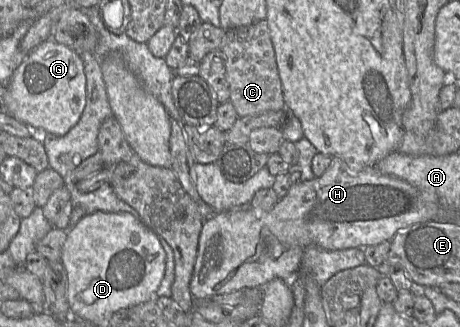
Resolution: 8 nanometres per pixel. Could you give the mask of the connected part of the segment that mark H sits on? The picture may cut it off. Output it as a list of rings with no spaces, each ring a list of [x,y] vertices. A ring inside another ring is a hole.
[[[331,157],[330,166],[322,176],[292,184],[286,196],[270,211],[255,212],[251,206],[241,207],[216,213],[205,220],[199,236],[190,292],[197,300],[262,287],[275,278],[289,281],[297,275],[303,254],[311,245],[329,251],[363,249],[391,240],[401,229],[436,220],[442,215],[439,204],[424,201],[419,190],[408,182],[383,174],[376,167],[352,172],[342,159]]]

